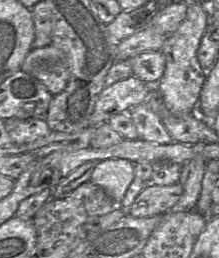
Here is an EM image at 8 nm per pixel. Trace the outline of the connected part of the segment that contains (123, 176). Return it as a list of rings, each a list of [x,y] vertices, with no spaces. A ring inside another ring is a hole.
[[[112,158],[96,163],[90,181],[103,188],[119,206],[134,177],[133,162]]]

